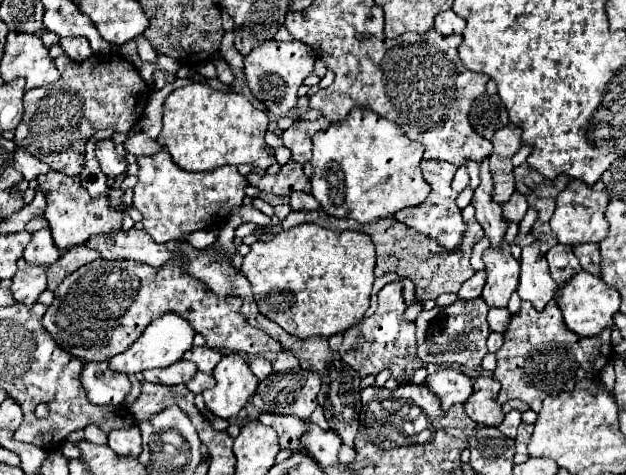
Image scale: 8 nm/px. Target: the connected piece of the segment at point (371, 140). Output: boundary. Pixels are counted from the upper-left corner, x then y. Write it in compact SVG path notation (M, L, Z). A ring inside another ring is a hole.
M353 108L343 120L329 124L329 128L313 134L313 190L311 194L321 202L321 208L329 216L337 218L351 218L361 224L373 222L381 216L393 216L401 208L417 206L421 204L427 194L431 192L431 186L423 180L421 174L421 158L423 158L423 146L403 136L401 128L395 122L389 122L387 118L381 118L371 108Z

